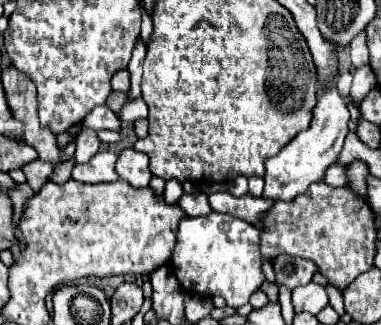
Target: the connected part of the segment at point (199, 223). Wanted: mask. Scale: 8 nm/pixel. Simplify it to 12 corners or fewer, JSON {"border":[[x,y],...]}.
{"border":[[184,216],[172,250],[184,292],[238,308],[264,284],[260,232]]}

